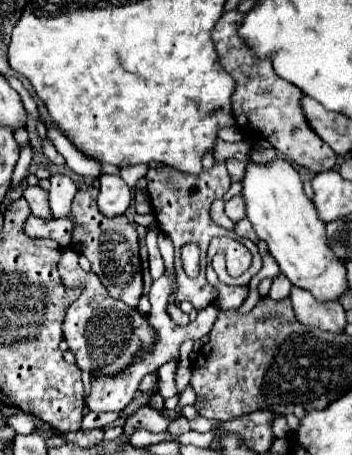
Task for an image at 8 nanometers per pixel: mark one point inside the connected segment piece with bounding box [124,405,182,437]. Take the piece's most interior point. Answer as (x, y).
(152, 419)

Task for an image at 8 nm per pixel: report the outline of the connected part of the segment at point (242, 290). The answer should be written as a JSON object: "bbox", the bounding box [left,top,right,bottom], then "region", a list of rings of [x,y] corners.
{"bbox":[216,287,248,309],"region":[[[218,287],[218,291],[220,291],[216,301],[218,309],[238,309],[248,297],[248,287]]]}

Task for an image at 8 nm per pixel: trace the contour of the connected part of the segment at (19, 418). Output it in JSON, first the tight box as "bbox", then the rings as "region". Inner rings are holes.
{"bbox":[8,413,38,433],"region":[[[24,413],[8,419],[8,425],[14,427],[16,433],[34,433],[34,431],[38,431],[36,425],[34,425],[34,421],[32,421],[32,417],[30,415],[24,415]]]}

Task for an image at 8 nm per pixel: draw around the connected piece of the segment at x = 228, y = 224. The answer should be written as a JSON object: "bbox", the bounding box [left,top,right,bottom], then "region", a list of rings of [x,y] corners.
{"bbox":[210,199,234,229],"region":[[[218,199],[218,201],[212,203],[212,207],[210,207],[210,217],[212,217],[212,221],[218,223],[220,227],[224,227],[224,229],[234,229],[234,223],[232,223],[232,221],[226,217],[226,213],[224,213],[224,201],[222,201],[222,199]]]}

